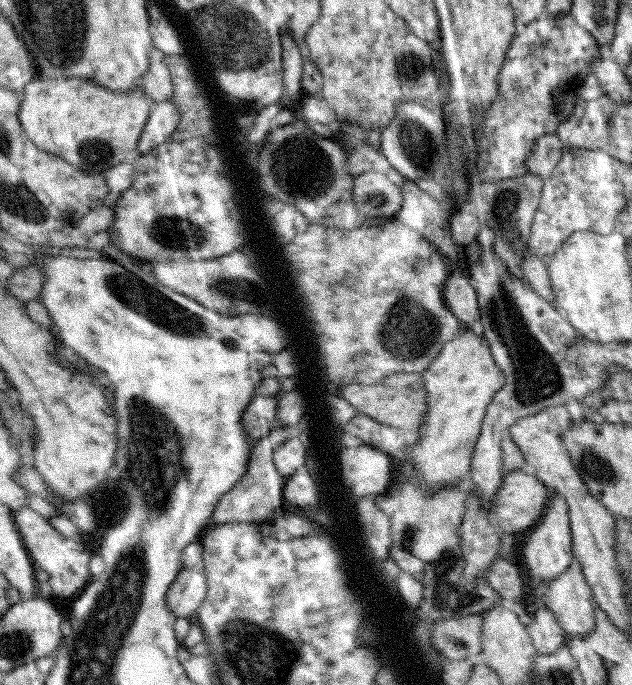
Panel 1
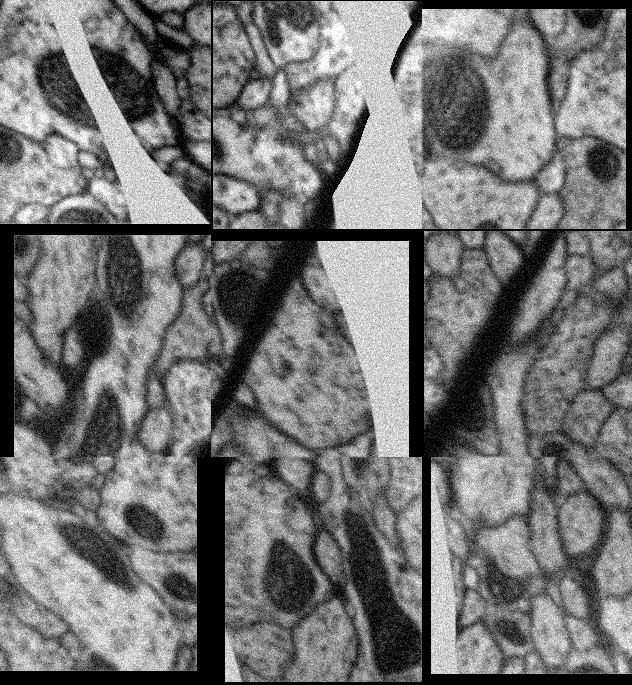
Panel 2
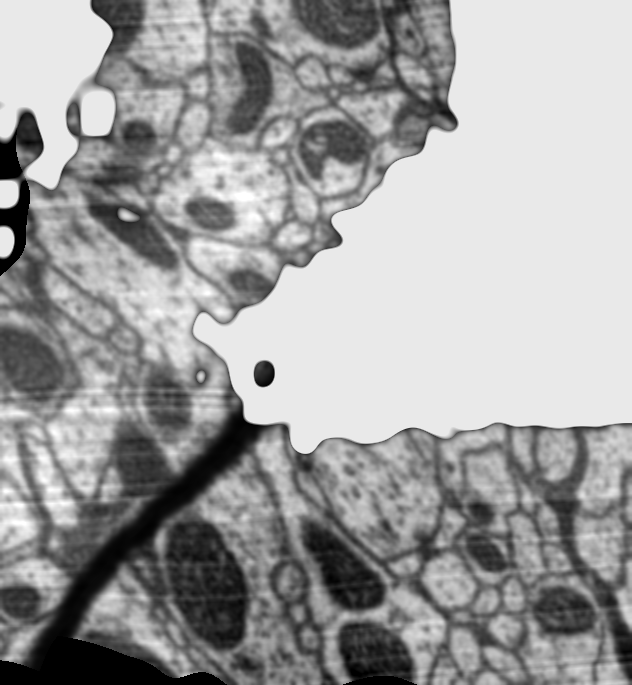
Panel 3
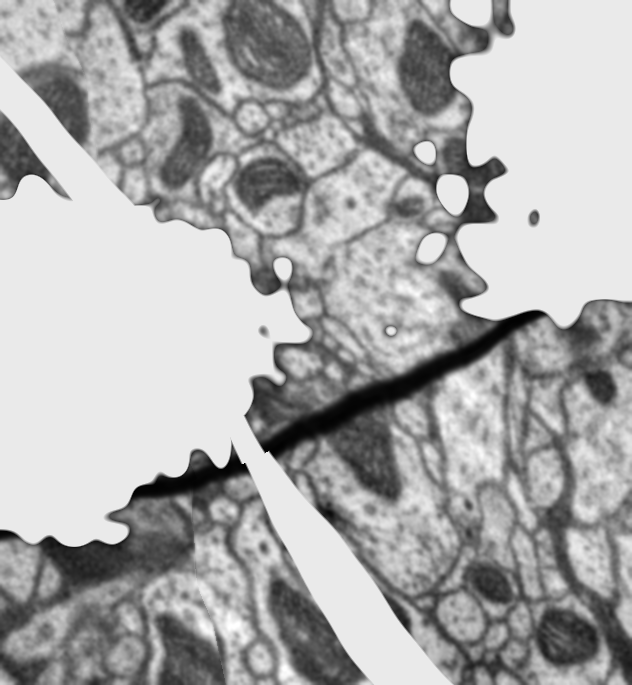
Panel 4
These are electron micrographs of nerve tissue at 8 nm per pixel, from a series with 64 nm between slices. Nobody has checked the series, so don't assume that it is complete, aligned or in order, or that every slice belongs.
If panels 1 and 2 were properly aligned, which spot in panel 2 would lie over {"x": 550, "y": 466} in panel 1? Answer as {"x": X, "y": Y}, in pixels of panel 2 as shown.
{"x": 612, "y": 489}

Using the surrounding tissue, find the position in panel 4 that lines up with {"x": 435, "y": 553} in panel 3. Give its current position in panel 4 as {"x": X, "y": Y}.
{"x": 454, "y": 587}

